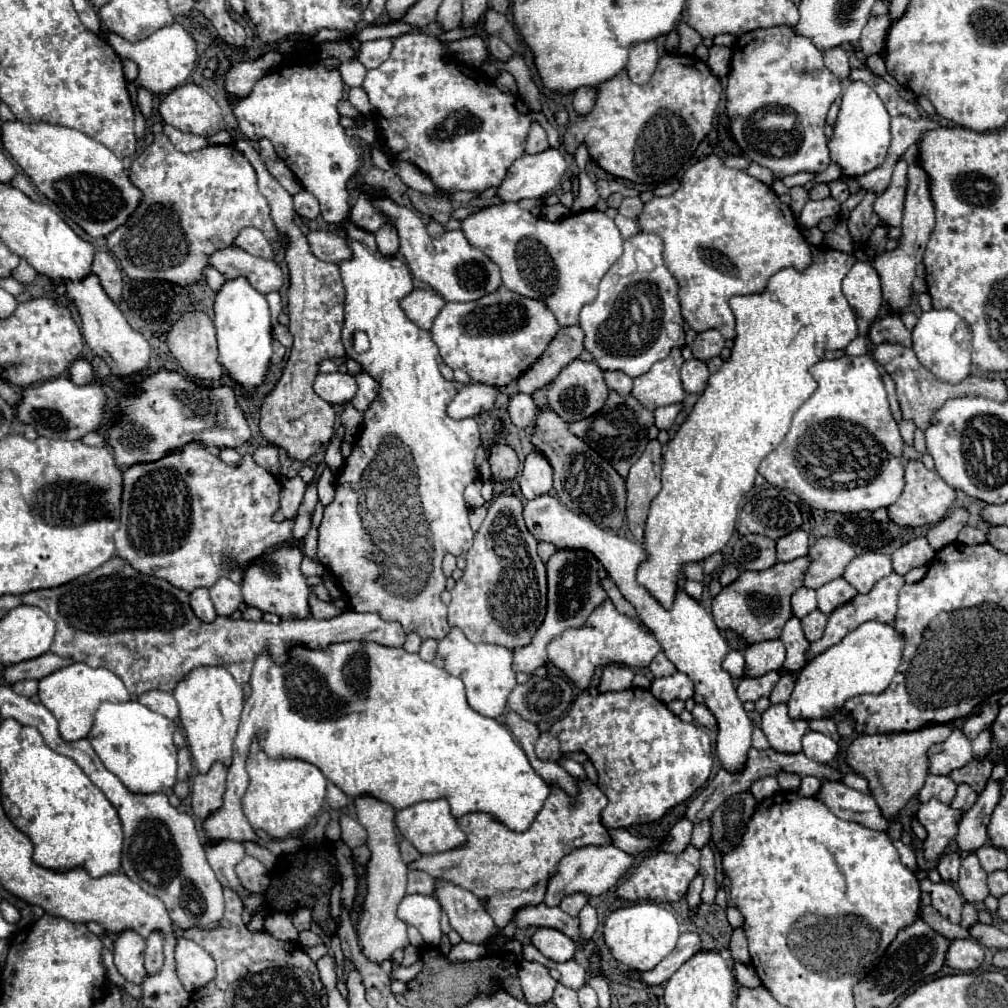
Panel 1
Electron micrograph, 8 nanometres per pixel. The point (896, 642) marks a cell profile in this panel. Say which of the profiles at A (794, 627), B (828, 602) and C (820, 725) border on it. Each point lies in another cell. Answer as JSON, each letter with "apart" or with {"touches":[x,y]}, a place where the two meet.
{"A":{"touches":[802,668]},"B":"apart","C":{"touches":[820,717]}}

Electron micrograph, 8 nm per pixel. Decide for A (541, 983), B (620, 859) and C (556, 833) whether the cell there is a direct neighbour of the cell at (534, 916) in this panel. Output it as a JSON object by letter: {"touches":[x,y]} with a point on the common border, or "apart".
{"A":"apart","B":{"touches":[550,906]},"C":{"touches":[524,906]}}

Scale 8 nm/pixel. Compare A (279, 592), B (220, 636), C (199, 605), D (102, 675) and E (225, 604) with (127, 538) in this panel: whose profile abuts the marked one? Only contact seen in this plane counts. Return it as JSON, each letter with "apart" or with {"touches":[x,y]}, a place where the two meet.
{"A":{"touches":[261,555]},"B":{"touches":[152,575]},"C":{"touches":[199,587]},"D":"apart","E":{"touches":[224,577]}}

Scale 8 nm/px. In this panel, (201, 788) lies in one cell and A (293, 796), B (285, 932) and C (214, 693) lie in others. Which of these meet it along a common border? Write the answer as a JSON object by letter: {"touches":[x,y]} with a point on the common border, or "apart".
{"A":"apart","B":"apart","C":{"touches":[210,767]}}

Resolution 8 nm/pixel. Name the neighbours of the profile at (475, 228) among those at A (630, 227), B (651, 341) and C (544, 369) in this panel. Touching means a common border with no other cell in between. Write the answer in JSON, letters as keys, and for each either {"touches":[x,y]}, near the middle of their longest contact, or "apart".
{"A":{"touches":[618,229]},"B":{"touches":[600,282]},"C":{"touches":[569,326]}}

